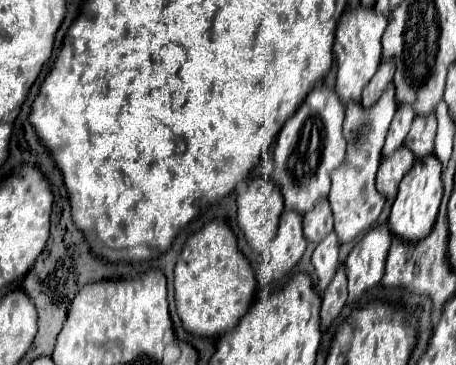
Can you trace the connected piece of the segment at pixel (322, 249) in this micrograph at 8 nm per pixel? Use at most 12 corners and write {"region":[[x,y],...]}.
{"region":[[336,233],[312,253],[318,289],[324,293],[340,267]]}

